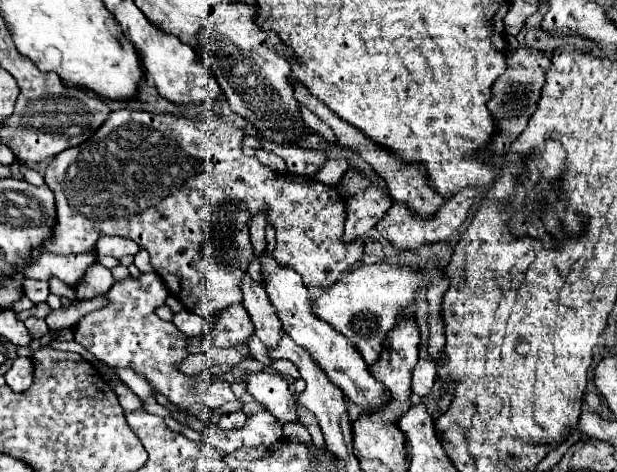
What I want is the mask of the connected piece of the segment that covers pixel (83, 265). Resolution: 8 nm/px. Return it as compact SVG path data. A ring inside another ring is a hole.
M43 251L41 261L33 263L27 271L25 277L33 277L33 279L49 279L51 275L59 277L63 283L67 285L77 285L79 277L83 277L85 269L95 261L95 253L87 251L87 253L79 253L79 255L53 255Z

